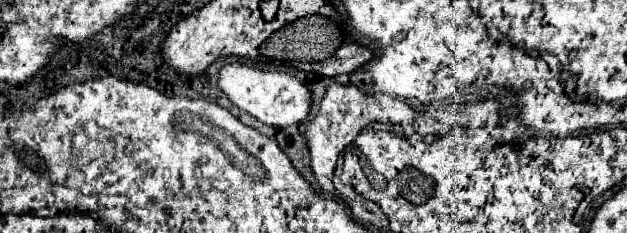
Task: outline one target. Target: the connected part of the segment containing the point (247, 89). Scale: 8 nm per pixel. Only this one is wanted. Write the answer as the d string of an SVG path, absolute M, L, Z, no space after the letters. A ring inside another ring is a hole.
M235 61L235 63L223 65L217 75L219 75L217 87L233 101L233 105L247 111L261 123L267 123L273 127L287 127L287 125L301 123L311 111L309 89L299 79L295 79L285 71L261 71Z

